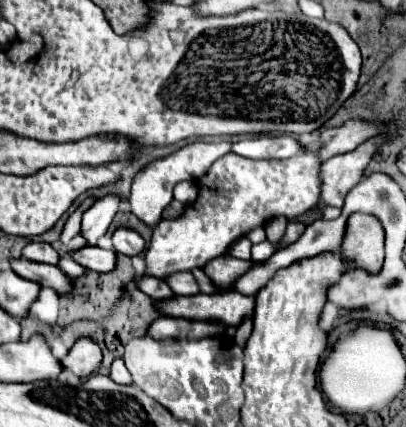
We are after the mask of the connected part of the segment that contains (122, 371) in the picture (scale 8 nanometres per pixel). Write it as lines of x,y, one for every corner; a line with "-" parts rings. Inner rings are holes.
115,359
113,361
113,365
111,365
111,375
109,375
115,383
119,383
119,385
131,385
133,381
131,381
131,375
129,375
129,371
127,371
127,367
125,367
125,363
123,363
123,359

